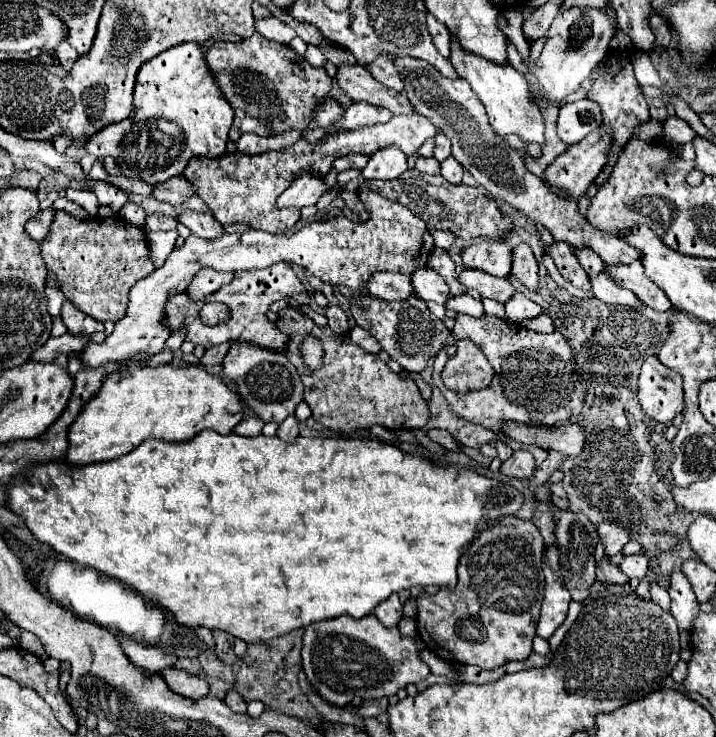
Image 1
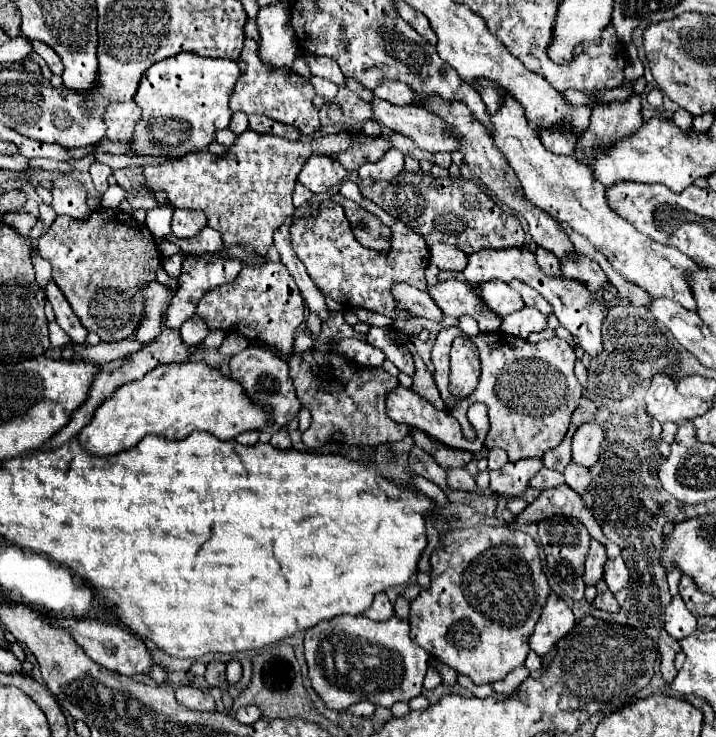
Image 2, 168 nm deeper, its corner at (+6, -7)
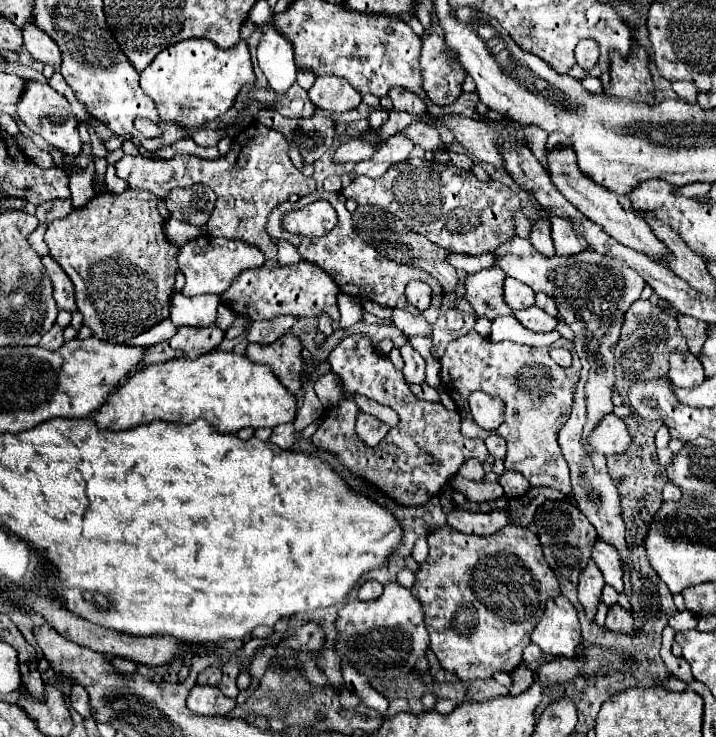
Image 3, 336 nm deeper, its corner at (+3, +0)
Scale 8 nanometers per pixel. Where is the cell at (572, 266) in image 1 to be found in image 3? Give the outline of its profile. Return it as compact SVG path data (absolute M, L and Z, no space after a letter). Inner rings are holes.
M538 219L538 221L534 223L534 227L532 227L530 241L532 241L532 245L536 247L536 251L540 251L542 255L546 255L546 257L556 255L556 253L554 253L552 231L550 231L550 221L542 221L542 219Z

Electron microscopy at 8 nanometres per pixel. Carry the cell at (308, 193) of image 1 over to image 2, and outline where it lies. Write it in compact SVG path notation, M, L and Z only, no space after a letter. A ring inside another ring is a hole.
M313 156L305 162L299 180L307 186L313 194L323 194L329 188L337 186L347 176L347 170L341 166L337 158L331 156Z

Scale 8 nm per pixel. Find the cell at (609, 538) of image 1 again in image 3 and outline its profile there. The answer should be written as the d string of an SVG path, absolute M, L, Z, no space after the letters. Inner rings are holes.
M590 559L586 569L580 573L580 583L578 583L578 599L584 605L586 613L590 619L594 619L596 613L596 605L600 601L600 593L604 587L604 577L602 571L598 569L598 565Z

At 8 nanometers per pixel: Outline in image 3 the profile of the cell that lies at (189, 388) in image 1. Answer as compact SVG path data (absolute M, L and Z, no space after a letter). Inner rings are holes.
M214 349L200 359L172 359L158 365L138 369L122 383L106 403L90 417L100 431L126 431L150 421L192 423L206 419L220 433L238 433L244 427L278 427L296 415L296 399L280 381L276 381L268 365L250 363L246 357Z

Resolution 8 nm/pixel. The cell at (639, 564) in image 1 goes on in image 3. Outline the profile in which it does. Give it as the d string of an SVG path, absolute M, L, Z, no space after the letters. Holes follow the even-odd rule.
M598 539L592 549L592 559L600 567L604 579L608 585L612 585L618 593L624 589L624 563L620 559L620 553L610 543Z

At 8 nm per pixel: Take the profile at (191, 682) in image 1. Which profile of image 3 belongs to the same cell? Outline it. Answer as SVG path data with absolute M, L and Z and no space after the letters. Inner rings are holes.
M194 685L188 693L186 705L192 713L198 715L228 715L236 701L226 697L218 687L210 685Z

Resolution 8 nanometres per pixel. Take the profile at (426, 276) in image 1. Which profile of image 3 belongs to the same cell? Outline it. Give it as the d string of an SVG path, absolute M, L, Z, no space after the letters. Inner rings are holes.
M484 269L464 279L464 299L472 305L478 317L496 319L498 315L512 315L512 309L504 303L504 271Z

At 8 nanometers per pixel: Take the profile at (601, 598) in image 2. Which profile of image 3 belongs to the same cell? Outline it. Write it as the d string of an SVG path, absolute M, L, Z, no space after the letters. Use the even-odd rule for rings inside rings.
M612 605L608 609L608 615L606 615L606 627L610 631L622 631L622 633L630 633L632 627L634 627L634 619L632 619L632 611L622 607L622 605Z

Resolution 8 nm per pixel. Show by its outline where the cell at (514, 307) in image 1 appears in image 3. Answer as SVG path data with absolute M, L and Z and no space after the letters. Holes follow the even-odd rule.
M536 305L514 311L514 317L530 331L552 331L558 325L558 321L552 315L548 315L544 309L540 309Z

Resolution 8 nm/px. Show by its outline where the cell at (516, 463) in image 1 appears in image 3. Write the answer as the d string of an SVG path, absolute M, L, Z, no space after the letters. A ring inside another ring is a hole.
M504 471L498 477L498 483L502 485L502 489L504 489L504 493L508 497L520 497L520 495L524 495L530 489L528 481L518 471Z

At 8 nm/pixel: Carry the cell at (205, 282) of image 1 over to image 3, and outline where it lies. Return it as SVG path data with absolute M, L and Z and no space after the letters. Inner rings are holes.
M200 235L198 239L188 241L180 249L178 267L186 275L186 285L180 293L186 297L204 295L204 293L218 295L230 287L232 279L236 275L240 275L240 271L252 269L252 267L262 267L262 263L264 263L264 255L256 247L250 247L250 245L240 243L240 241L232 241L232 239L218 239L212 235Z

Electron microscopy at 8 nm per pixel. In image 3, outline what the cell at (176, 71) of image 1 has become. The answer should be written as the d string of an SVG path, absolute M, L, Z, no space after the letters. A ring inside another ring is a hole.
M186 39L184 43L176 43L176 47L168 47L164 55L158 55L150 67L140 73L140 87L154 99L160 119L178 119L178 125L184 129L200 129L204 123L222 117L234 105L240 87L246 83L254 83L254 71L250 63L250 51L244 41L232 47L232 51L220 51L220 47L208 43L208 39Z

